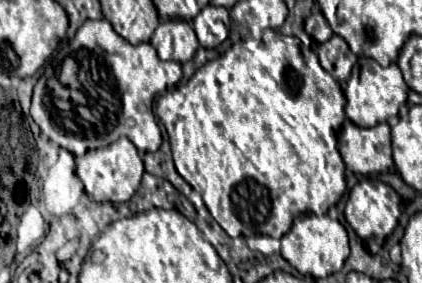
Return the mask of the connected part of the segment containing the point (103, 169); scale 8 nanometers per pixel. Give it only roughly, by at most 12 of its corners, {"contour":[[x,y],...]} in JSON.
{"contour":[[127,138],[77,158],[95,202],[127,202],[143,160]]}

